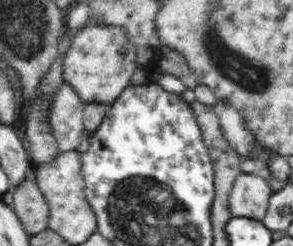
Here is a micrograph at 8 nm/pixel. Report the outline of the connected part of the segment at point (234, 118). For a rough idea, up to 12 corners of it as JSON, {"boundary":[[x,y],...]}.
{"boundary":[[217,99],[223,134],[241,156],[254,159],[255,137],[246,129],[239,111]]}

